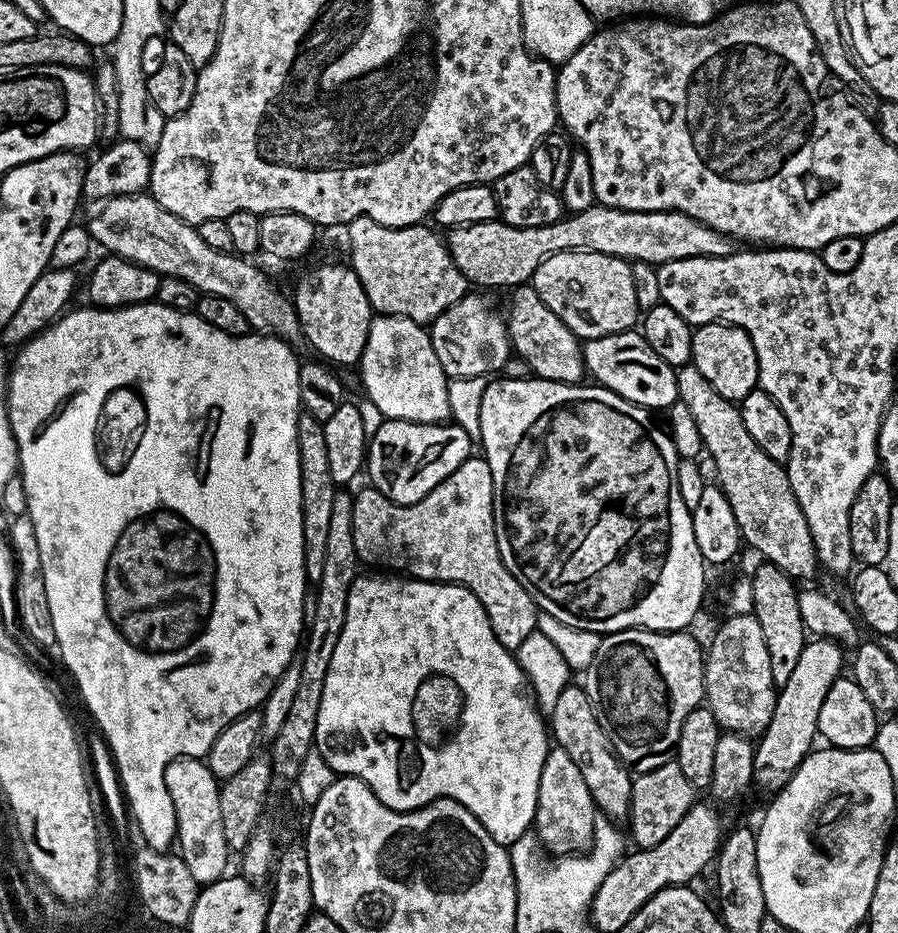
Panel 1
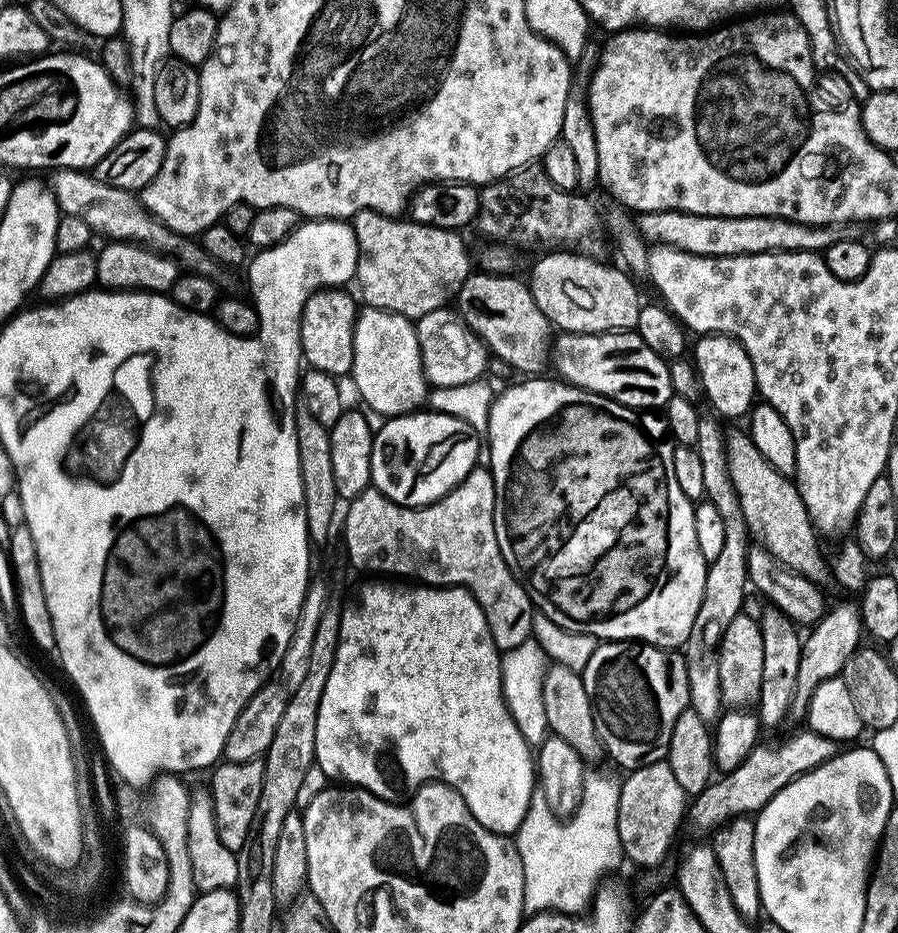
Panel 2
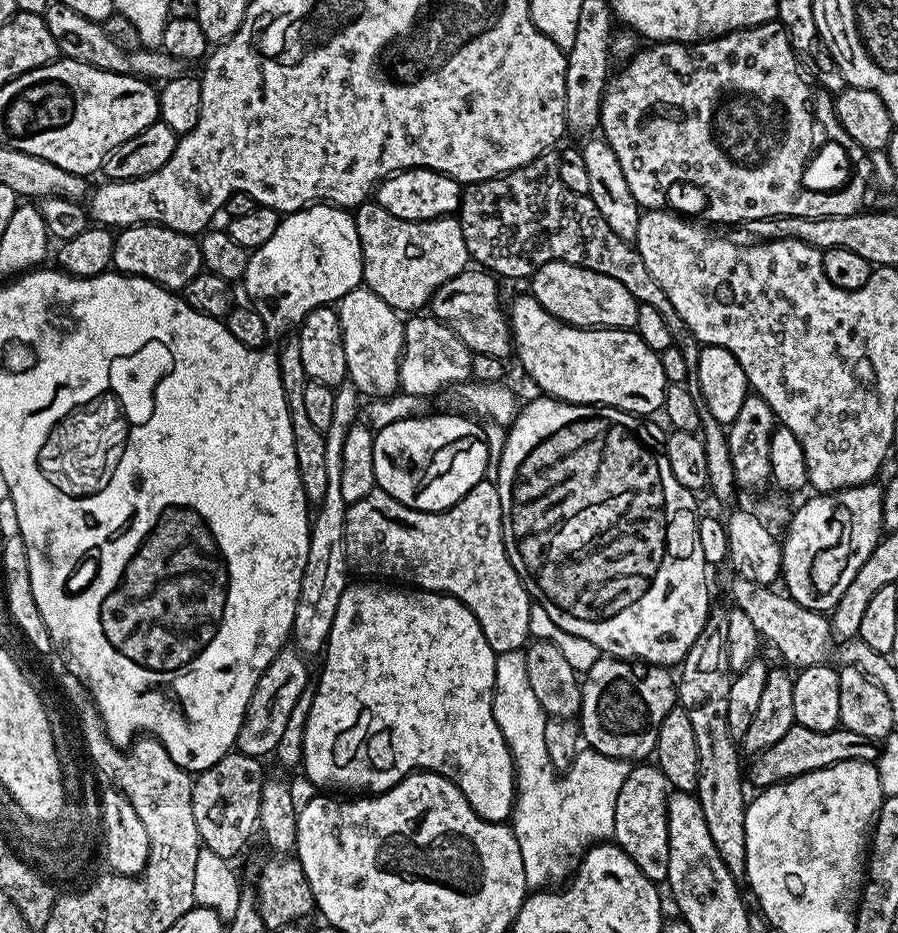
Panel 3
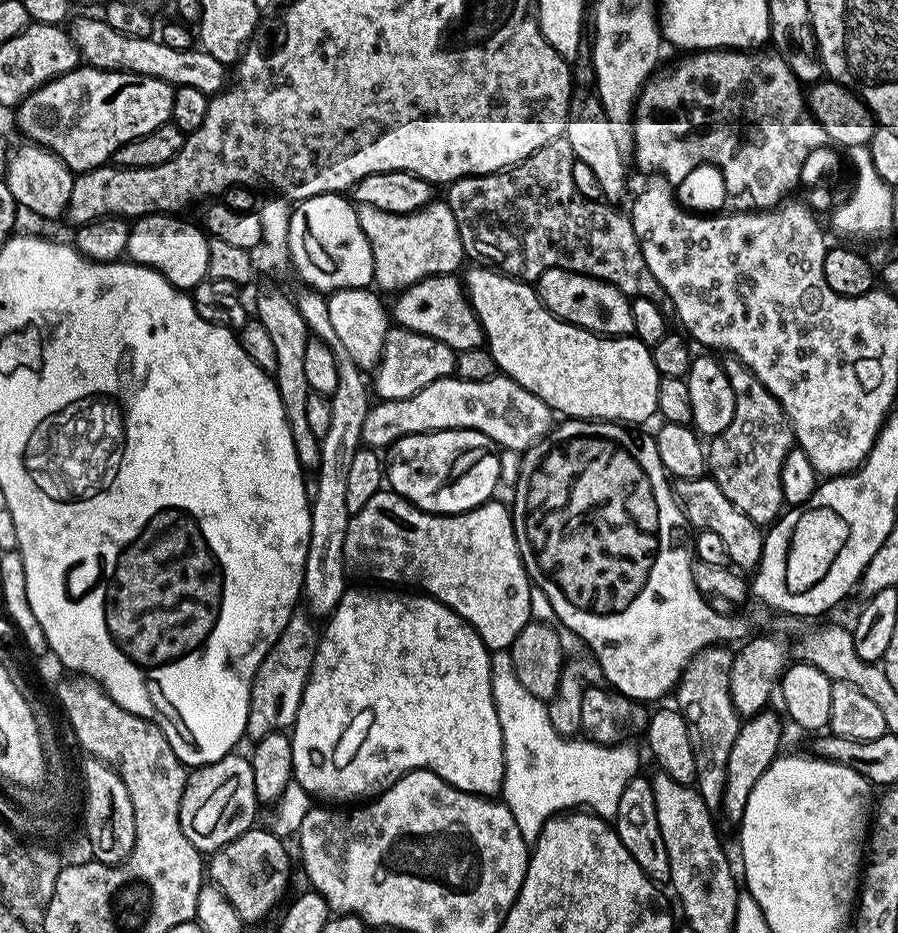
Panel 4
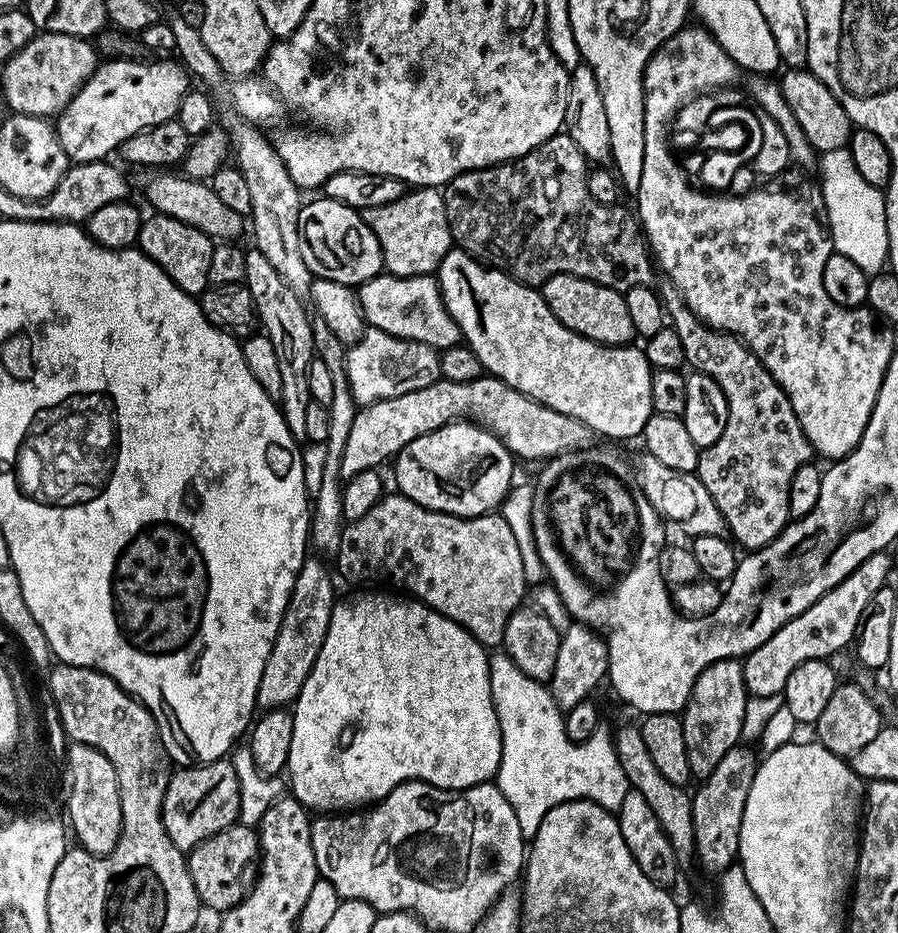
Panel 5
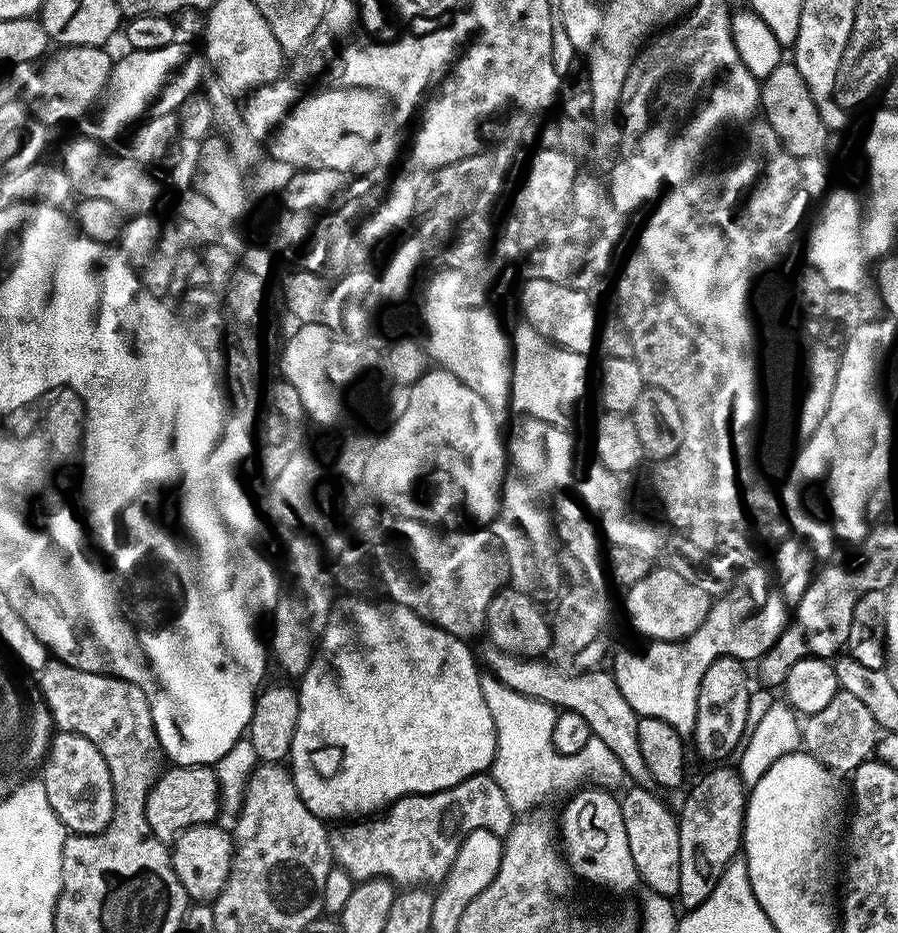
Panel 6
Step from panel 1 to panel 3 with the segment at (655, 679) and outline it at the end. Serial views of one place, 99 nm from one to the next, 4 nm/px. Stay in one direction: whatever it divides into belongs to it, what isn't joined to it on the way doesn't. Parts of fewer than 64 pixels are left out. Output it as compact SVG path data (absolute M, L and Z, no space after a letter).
M601 655L588 672L583 673L580 686L580 714L578 723L585 745L593 748L595 755L609 760L644 762L656 751L658 728L662 718L678 704L678 684L667 667L630 660L617 660L615 656Z

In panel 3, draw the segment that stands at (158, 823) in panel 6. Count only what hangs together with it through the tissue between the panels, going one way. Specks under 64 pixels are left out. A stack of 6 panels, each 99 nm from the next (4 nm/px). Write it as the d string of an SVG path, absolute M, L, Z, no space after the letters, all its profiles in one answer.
M235 750L223 756L214 766L195 777L192 785L194 822L198 822L198 834L203 847L214 850L222 859L231 861L248 844L252 831L260 823L260 799L266 773L259 759L244 756Z

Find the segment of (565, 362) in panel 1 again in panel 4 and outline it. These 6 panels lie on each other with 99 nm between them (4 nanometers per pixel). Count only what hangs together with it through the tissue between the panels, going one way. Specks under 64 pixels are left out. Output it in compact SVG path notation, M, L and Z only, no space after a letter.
M459 275L427 276L425 280L419 280L409 288L395 293L393 300L396 301L392 306L390 304L390 316L399 327L438 338L438 342L446 342L446 346L450 346L456 353L484 344L484 332L480 329Z

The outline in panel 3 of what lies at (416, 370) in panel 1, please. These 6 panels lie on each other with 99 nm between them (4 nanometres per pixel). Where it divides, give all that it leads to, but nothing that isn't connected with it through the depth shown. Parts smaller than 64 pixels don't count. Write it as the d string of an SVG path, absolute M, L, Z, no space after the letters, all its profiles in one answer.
M361 286L338 302L337 312L343 330L343 350L349 383L365 397L387 398L400 385L400 356L404 348L404 323L396 310L376 294Z

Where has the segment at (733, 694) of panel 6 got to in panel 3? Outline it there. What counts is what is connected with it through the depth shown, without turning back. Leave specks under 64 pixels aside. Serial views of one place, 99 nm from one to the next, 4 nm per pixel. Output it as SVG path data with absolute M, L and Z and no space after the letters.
M722 606L722 608L713 607L711 611L708 613L708 621L706 622L706 626L702 626L702 634L698 634L698 638L694 642L694 646L690 646L690 650L686 654L686 658L682 663L679 665L678 671L680 671L680 676L678 672L678 704L679 707L684 708L686 710L686 714L690 718L690 722L694 729L694 738L698 741L698 786L696 787L696 791L694 793L695 798L698 803L702 806L702 815L706 817L706 826L710 829L710 838L714 842L714 847L718 850L718 855L721 856L722 862L726 862L726 870L730 870L730 874L734 877L740 878L744 876L744 871L746 870L746 810L749 806L749 801L746 799L744 800L744 788L746 789L746 776L745 773L742 771L742 764L740 768L740 756L742 757L741 749L738 747L737 741L733 740L732 735L730 734L730 722L726 722L726 714L728 712L728 707L730 703L730 686L732 685L732 677L734 675L732 667L730 666L730 658L728 657L728 608Z

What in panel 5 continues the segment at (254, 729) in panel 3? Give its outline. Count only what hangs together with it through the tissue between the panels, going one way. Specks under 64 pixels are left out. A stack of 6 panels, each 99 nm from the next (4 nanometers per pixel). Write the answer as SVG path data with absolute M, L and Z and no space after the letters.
M320 558L312 559L305 559L302 570L298 570L294 590L290 594L288 605L282 614L280 629L272 643L270 658L266 658L266 666L262 666L262 678L258 682L256 695L256 708L260 712L272 712L275 708L287 709L295 705L298 694L318 658L318 650L322 650L322 642L326 642L332 605L338 593L332 589L333 573L330 568L328 573L328 568L324 565L327 563Z

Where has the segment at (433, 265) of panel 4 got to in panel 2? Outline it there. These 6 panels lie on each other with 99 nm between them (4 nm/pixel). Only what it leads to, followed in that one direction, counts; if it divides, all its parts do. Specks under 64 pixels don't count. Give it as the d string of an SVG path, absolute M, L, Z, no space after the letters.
M362 210L357 216L351 217L350 223L358 242L358 266L354 284L360 287L358 296L365 305L406 316L415 322L422 314L430 314L430 310L438 310L455 301L470 274L468 248L459 231L418 224L411 218L383 216L370 210Z

